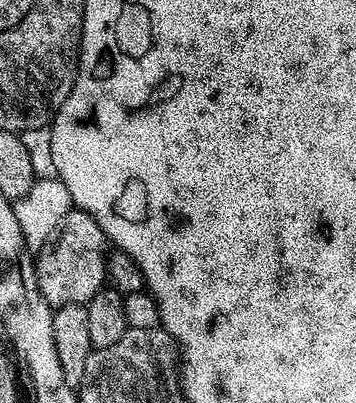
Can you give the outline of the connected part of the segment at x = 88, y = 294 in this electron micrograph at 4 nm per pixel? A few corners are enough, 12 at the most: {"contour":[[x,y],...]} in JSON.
{"contour":[[69,212],[35,260],[43,299],[88,304],[107,278],[103,230]]}

